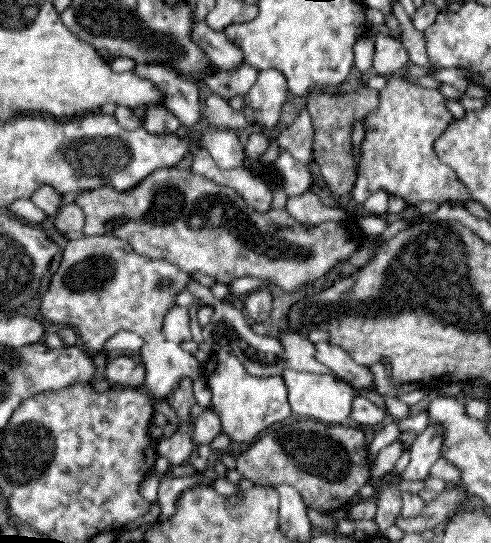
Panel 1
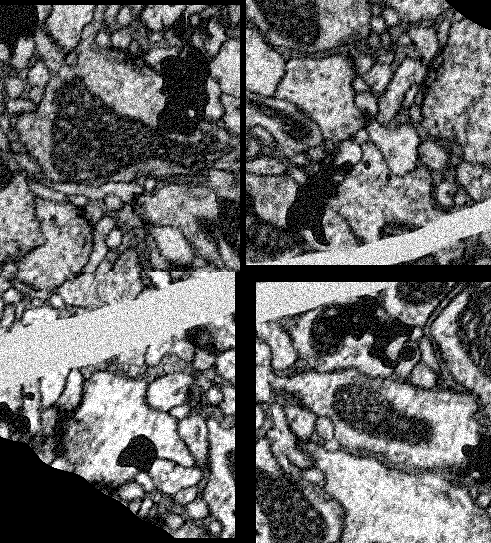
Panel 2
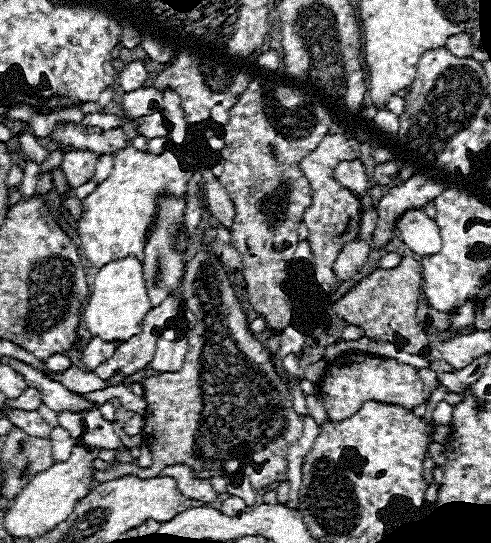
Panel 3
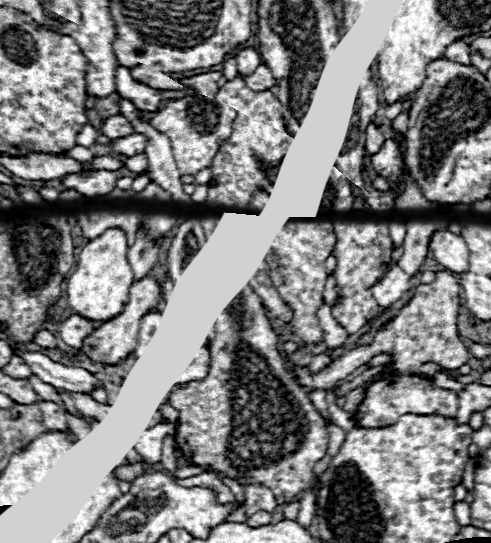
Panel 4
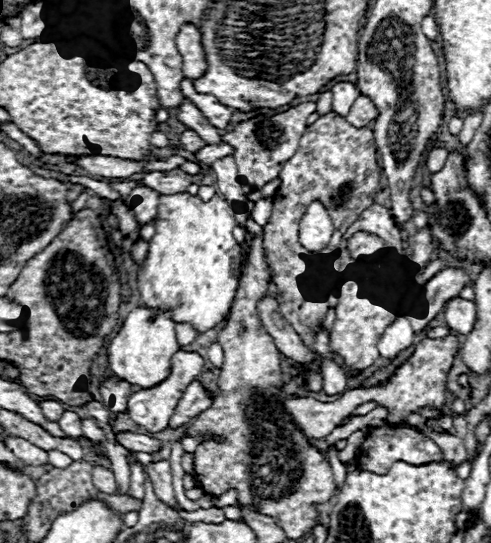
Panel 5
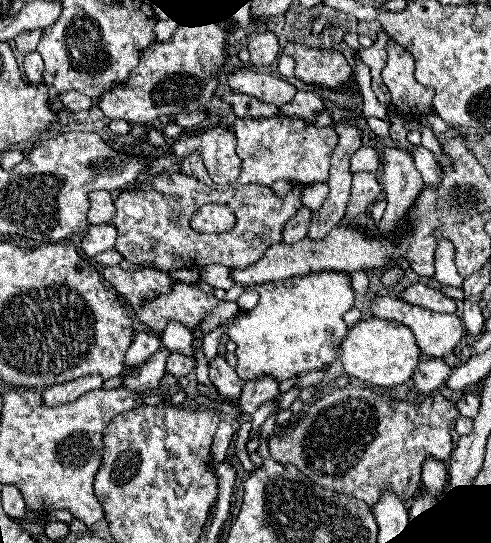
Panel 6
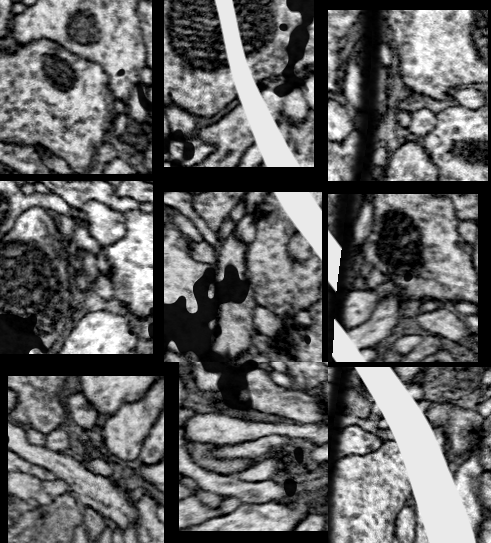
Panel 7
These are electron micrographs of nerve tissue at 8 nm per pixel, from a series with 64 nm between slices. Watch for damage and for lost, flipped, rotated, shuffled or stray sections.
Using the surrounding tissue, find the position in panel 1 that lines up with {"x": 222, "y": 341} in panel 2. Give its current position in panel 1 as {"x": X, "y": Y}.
{"x": 245, "y": 167}

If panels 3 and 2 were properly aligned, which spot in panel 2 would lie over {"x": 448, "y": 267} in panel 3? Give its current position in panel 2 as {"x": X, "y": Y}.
{"x": 120, "y": 407}

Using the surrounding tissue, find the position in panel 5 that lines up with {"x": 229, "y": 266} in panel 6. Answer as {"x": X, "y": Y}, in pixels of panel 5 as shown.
{"x": 270, "y": 221}

